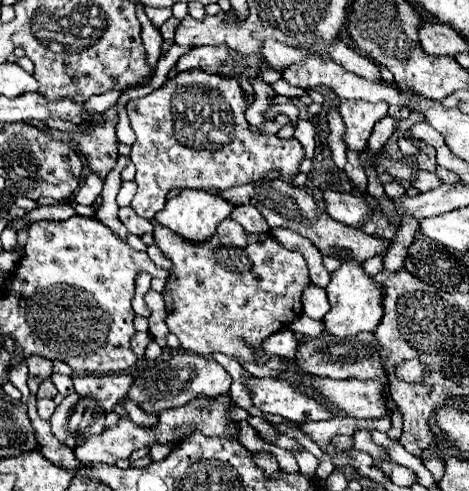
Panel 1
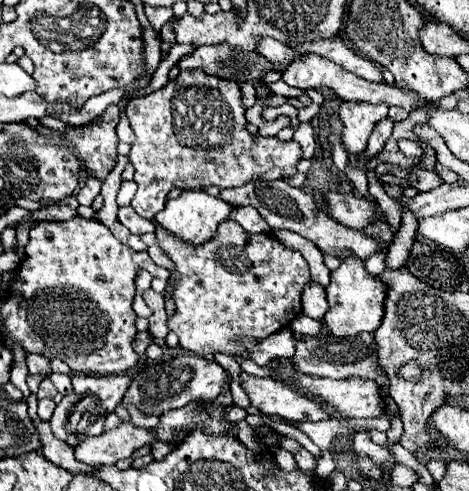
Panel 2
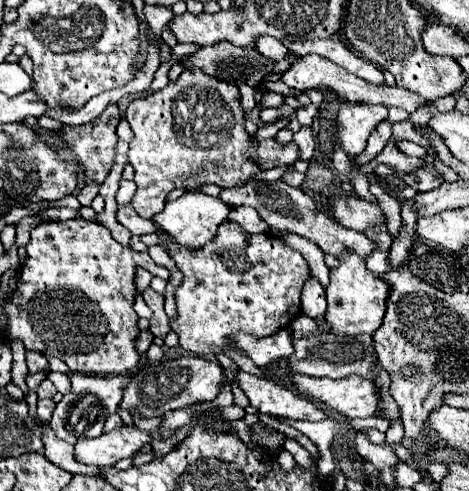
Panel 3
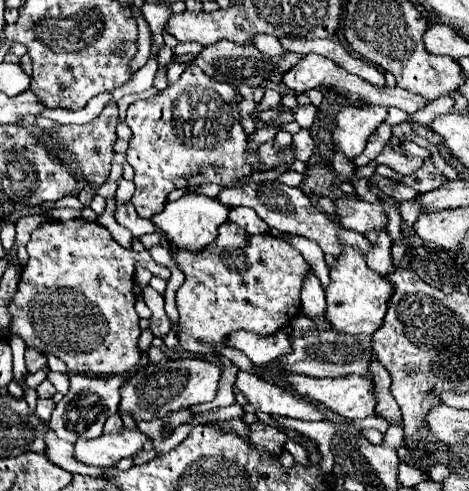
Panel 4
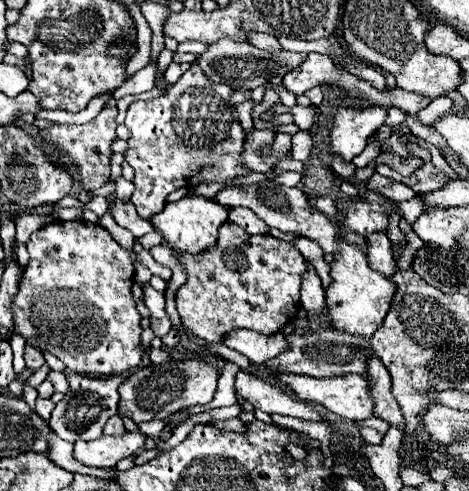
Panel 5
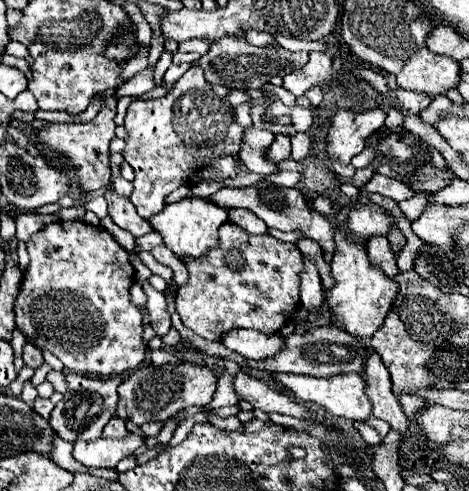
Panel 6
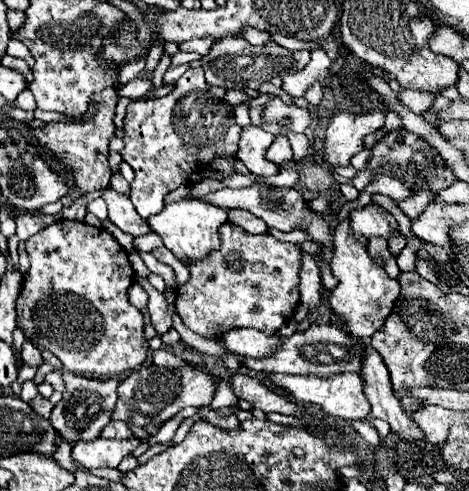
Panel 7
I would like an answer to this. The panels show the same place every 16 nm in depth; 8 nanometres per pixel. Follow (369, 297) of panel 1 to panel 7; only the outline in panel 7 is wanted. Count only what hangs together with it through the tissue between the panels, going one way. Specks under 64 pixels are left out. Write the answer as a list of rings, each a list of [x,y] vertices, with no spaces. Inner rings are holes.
[[[348,220],[340,222],[334,232],[334,256],[332,274],[336,276],[336,288],[328,290],[328,304],[334,316],[340,318],[338,326],[346,326],[350,334],[370,338],[384,326],[384,320],[392,312],[392,306],[400,294],[400,284],[386,276],[380,264],[374,264],[368,254],[368,238],[354,236]]]

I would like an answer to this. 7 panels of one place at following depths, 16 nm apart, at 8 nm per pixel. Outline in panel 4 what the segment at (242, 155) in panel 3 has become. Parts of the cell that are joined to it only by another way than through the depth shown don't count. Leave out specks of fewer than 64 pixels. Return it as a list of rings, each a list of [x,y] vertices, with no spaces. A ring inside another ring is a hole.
[[[192,66],[188,68],[178,82],[168,84],[164,90],[160,90],[156,96],[146,98],[146,100],[136,100],[128,106],[126,112],[126,122],[134,134],[134,138],[128,142],[128,152],[126,160],[134,168],[134,184],[136,184],[136,194],[132,196],[132,204],[136,212],[142,218],[152,218],[154,214],[164,210],[166,196],[174,188],[186,188],[186,190],[196,190],[202,184],[220,184],[222,188],[228,186],[238,186],[242,180],[250,178],[258,170],[248,164],[248,144],[250,138],[242,126],[242,116],[238,102],[234,100],[238,94],[236,86],[226,84],[226,82],[216,82],[210,76],[204,76],[200,68]],[[274,140],[264,142],[264,144],[258,148],[256,154],[258,154],[260,162],[262,162],[266,168],[276,168],[276,166],[282,166],[282,164],[286,164],[286,162],[294,162],[294,158],[296,158],[294,144],[290,144],[288,148],[276,148],[276,142],[274,142]]]

